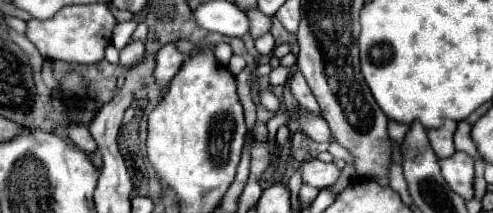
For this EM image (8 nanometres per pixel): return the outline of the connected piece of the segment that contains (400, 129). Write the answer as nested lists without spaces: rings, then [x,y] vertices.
[[[389,122],[389,136],[401,144],[401,140],[405,138],[405,134],[409,132],[409,126],[403,126],[403,124],[397,124],[397,122]]]

